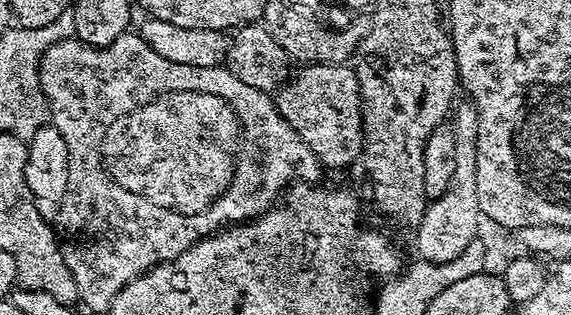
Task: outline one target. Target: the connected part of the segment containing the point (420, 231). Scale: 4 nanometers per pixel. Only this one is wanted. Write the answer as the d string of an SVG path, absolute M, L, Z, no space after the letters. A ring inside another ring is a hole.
M470 101L458 102L451 115L451 124L456 138L455 172L448 188L441 197L432 200L415 228L415 251L418 258L431 263L453 261L465 251L465 247L478 236L482 215L478 204L477 192L477 121L475 104Z

